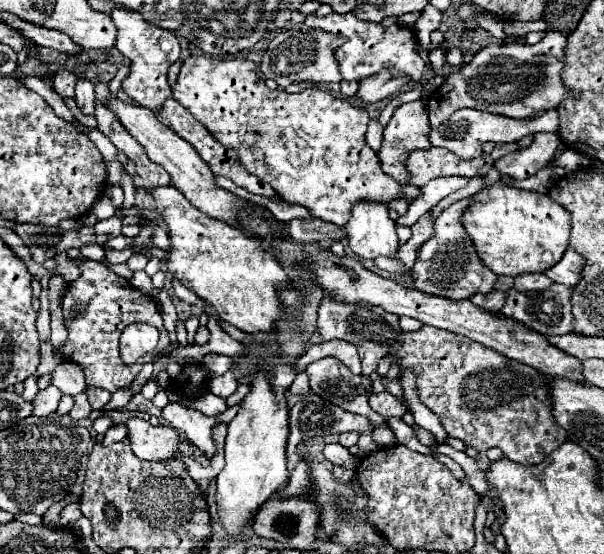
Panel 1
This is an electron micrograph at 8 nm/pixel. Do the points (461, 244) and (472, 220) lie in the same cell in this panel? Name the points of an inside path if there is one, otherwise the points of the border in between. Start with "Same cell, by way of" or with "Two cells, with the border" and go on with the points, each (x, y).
Two cells, with the border (469, 199), (471, 199), (470, 205), (463, 211), (460, 222), (468, 233), (470, 240), (472, 240), (480, 260), (482, 260), (484, 266), (492, 270)

